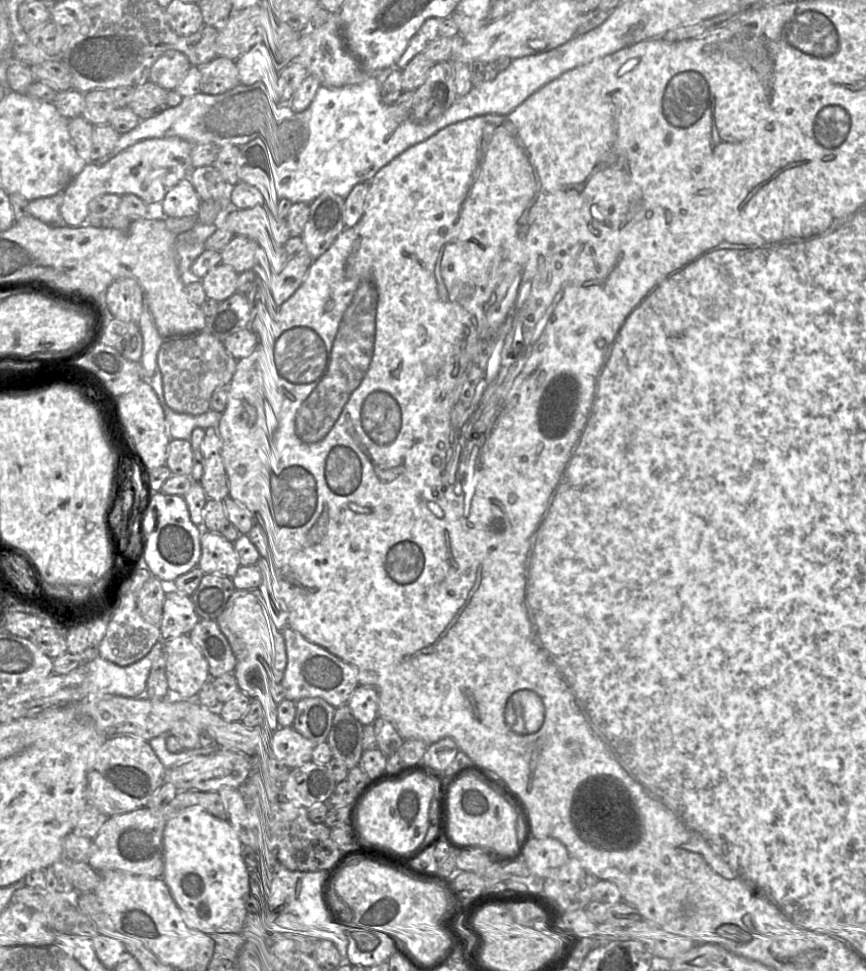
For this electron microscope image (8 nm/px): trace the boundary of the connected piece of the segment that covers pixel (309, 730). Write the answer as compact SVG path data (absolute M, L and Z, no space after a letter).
M304 698L295 702L296 715L292 728L314 744L326 743L332 753L327 765L339 765L343 770L356 767L367 749L376 749L373 725L362 725L347 705L333 707L320 698Z

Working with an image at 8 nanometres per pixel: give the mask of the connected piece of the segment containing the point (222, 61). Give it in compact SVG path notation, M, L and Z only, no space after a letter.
M217 56L199 70L204 94L222 94L240 83L235 60Z

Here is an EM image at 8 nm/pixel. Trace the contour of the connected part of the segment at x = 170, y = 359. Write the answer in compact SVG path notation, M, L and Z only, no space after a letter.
M202 331L164 339L157 354L157 366L166 406L177 413L200 415L210 409L213 393L231 382L237 359L226 350L222 341Z

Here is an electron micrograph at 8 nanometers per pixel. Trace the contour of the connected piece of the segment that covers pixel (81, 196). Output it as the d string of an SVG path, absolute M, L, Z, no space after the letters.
M179 137L149 138L124 149L105 164L87 163L63 190L60 215L63 223L80 226L86 223L89 203L104 194L132 194L151 207L160 205L167 192L183 179L189 180L192 145Z

